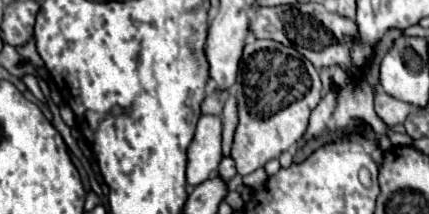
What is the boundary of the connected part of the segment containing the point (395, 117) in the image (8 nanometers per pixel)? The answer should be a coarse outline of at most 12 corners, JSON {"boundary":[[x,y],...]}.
{"boundary":[[375,90],[375,112],[389,128],[405,122],[411,104]]}

